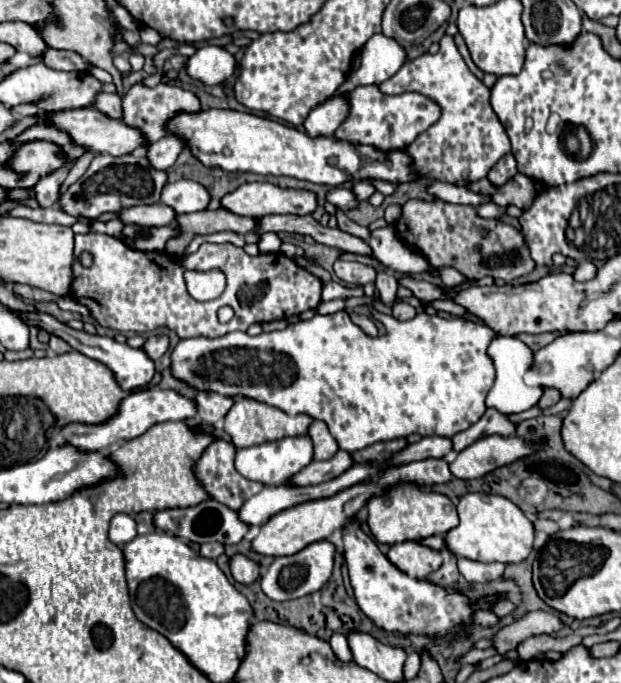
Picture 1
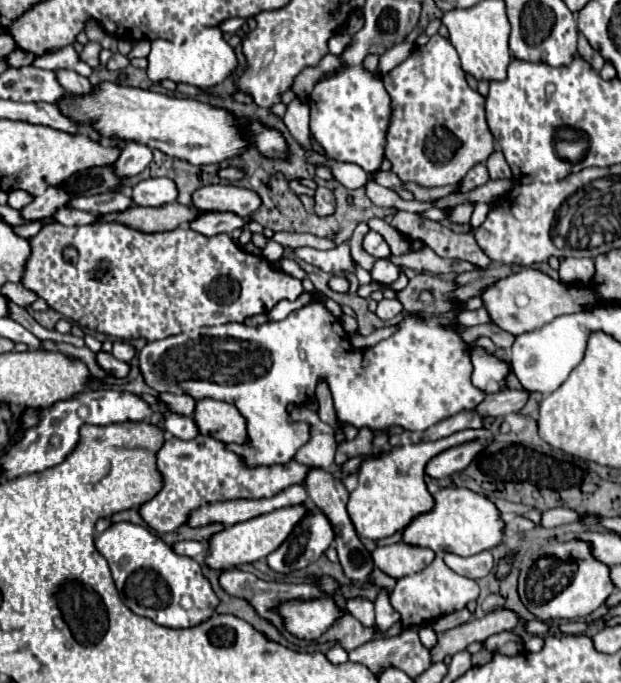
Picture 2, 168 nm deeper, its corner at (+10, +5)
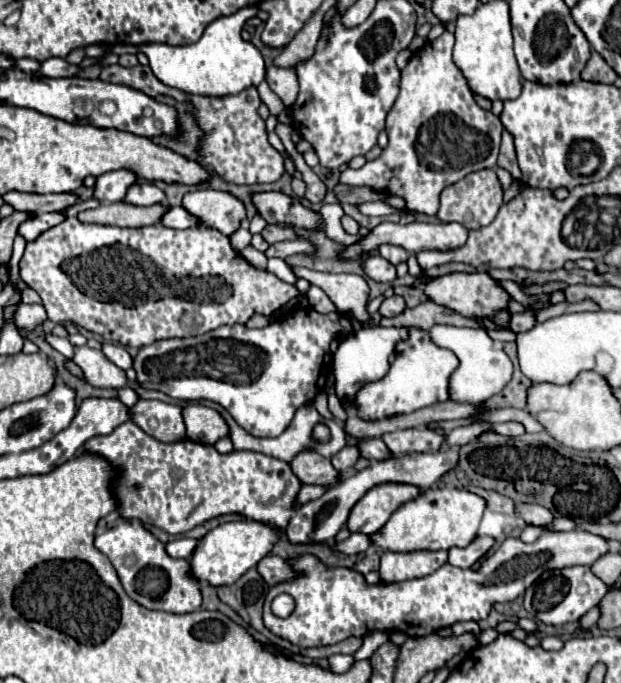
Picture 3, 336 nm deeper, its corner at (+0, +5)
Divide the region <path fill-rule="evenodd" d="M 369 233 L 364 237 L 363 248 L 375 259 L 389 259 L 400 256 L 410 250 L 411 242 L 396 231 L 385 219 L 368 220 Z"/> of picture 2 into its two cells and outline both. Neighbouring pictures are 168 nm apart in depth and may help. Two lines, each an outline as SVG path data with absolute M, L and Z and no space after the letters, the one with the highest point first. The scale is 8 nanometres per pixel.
M369 219L367 224L370 230L380 233L385 241L388 242L388 246L391 249L391 256L400 256L410 250L411 242L407 237L396 231L385 219Z
M370 230L364 237L363 248L375 259L389 259L391 256L391 249L384 237L376 231Z

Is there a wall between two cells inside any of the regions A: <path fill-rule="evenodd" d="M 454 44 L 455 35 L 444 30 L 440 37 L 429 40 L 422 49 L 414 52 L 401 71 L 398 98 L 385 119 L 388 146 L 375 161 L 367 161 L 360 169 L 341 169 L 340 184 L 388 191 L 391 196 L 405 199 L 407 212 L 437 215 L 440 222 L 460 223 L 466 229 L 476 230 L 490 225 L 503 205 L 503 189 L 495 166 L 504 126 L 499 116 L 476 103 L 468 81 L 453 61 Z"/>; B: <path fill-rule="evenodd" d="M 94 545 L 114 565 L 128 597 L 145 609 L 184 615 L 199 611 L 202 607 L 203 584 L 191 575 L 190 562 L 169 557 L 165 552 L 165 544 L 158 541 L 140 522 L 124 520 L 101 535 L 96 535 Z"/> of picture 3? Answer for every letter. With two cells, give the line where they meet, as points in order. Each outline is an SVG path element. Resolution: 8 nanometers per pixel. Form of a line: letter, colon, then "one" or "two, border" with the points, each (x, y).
A: two, border (494, 168), (480, 168), (450, 184), (438, 197), (437, 214)
B: one

